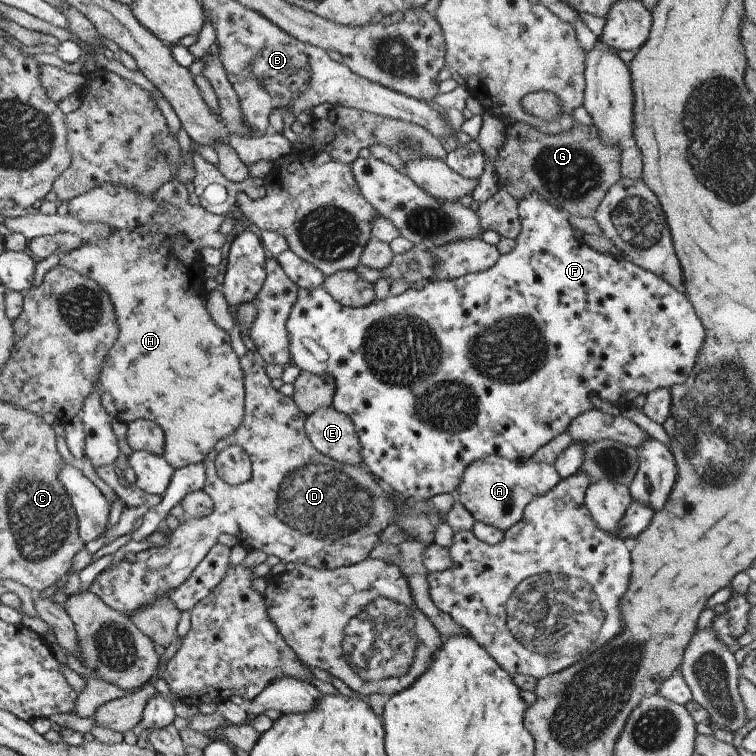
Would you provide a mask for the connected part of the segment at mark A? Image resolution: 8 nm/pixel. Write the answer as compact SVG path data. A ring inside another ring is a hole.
M485 456L465 466L459 486L454 493L456 500L477 522L493 526L501 532L519 522L528 502L551 490L562 479L554 464L531 462L531 459L509 462L499 456Z

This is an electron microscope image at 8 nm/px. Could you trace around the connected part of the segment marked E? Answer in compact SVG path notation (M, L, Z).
M327 406L306 415L304 432L317 452L349 466L368 468L361 458L359 441L349 416Z

